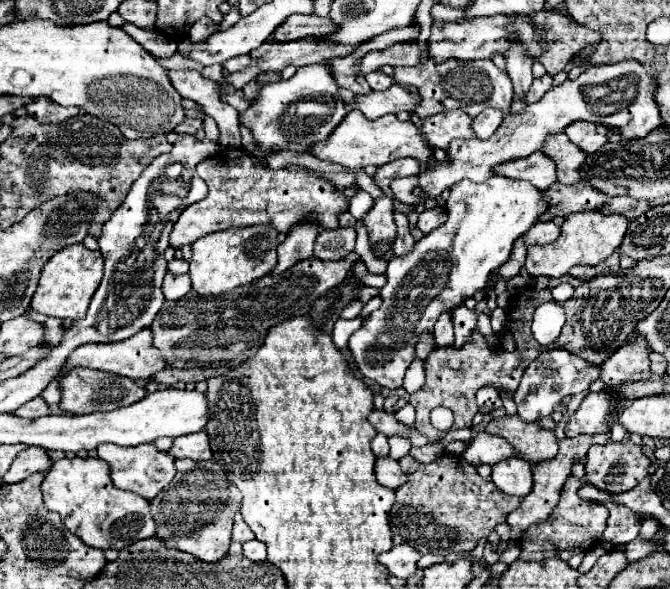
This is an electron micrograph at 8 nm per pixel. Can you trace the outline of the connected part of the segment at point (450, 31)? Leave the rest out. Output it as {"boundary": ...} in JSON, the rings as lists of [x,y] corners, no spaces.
{"boundary":[[[485,16],[485,18],[459,18],[453,22],[433,20],[431,38],[429,38],[429,58],[437,64],[455,58],[455,60],[479,60],[491,58],[493,52],[505,54],[509,50],[509,40],[505,40],[505,32],[517,32],[523,40],[523,46],[529,50],[533,58],[539,56],[539,42],[531,24],[527,24],[527,16]]]}

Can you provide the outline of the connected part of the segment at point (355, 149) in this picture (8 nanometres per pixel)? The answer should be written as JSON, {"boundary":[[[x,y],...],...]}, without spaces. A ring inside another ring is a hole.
{"boundary":[[[349,112],[339,124],[339,128],[335,128],[335,132],[331,134],[331,140],[327,140],[327,144],[315,144],[311,154],[321,160],[337,162],[345,168],[381,166],[399,158],[415,158],[421,166],[425,166],[431,158],[431,148],[411,120],[401,122],[395,114],[387,114],[377,120],[367,120],[359,112]]]}

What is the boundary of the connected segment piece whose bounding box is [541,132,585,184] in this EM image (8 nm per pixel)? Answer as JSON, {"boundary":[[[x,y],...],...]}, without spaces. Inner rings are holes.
{"boundary":[[[563,132],[547,136],[541,152],[549,156],[557,166],[557,180],[563,184],[579,182],[579,164],[585,160],[585,152],[577,148]]]}

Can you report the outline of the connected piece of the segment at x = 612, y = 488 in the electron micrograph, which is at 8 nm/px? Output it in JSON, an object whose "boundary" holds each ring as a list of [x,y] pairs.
{"boundary":[[[631,440],[623,442],[609,442],[605,446],[591,446],[585,458],[585,480],[587,484],[595,486],[597,490],[609,492],[609,494],[621,494],[637,486],[647,476],[649,458],[641,454],[641,446],[633,444]]]}

